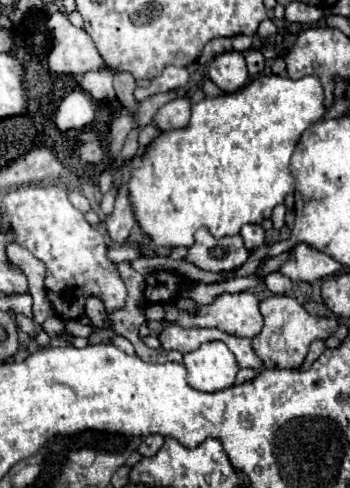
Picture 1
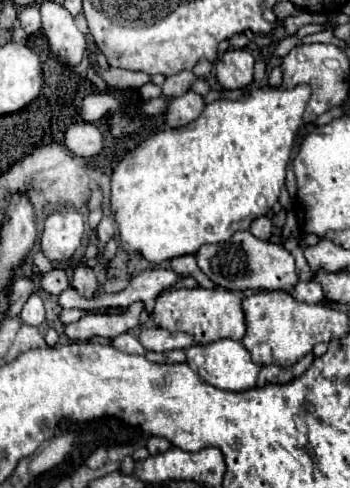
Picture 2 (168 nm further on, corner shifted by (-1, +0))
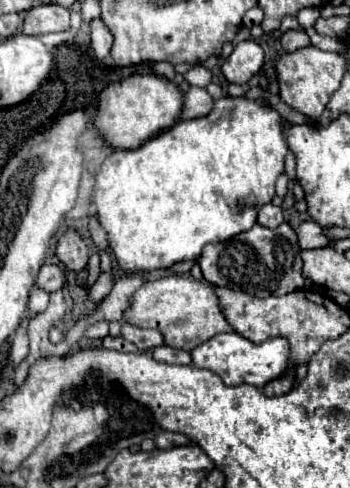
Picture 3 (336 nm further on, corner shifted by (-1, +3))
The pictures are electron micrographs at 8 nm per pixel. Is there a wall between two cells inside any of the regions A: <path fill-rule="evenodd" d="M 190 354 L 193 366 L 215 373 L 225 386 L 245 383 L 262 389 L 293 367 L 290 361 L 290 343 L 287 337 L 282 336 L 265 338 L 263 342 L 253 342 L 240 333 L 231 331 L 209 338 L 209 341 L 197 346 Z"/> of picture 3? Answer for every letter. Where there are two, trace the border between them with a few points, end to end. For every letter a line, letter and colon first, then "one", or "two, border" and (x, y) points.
A: one

